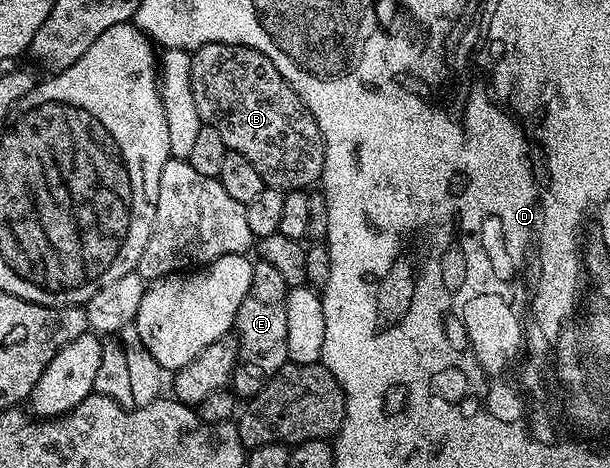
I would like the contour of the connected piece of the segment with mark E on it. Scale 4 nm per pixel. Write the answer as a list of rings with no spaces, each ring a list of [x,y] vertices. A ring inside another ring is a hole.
[[[258,259],[253,266],[251,290],[239,306],[235,325],[237,364],[233,368],[231,388],[238,397],[252,398],[267,386],[271,377],[284,364],[290,363],[287,354],[287,296],[289,285],[283,282],[279,270],[271,262]]]

